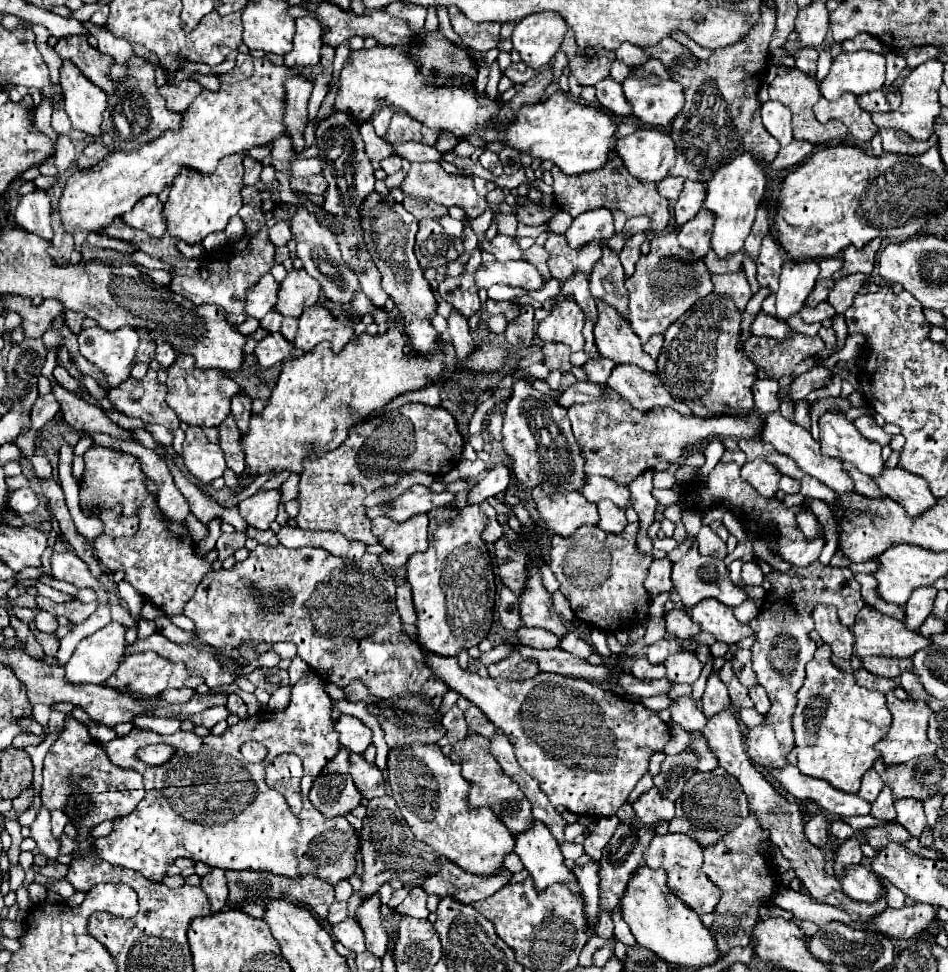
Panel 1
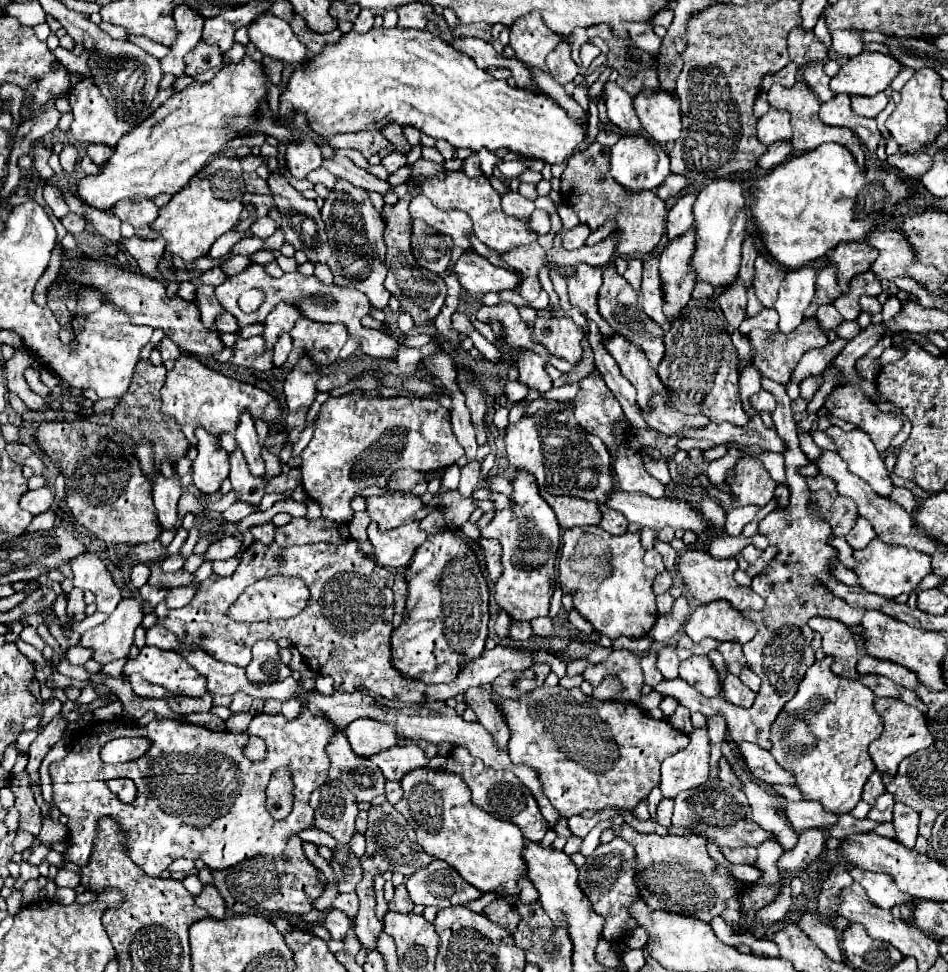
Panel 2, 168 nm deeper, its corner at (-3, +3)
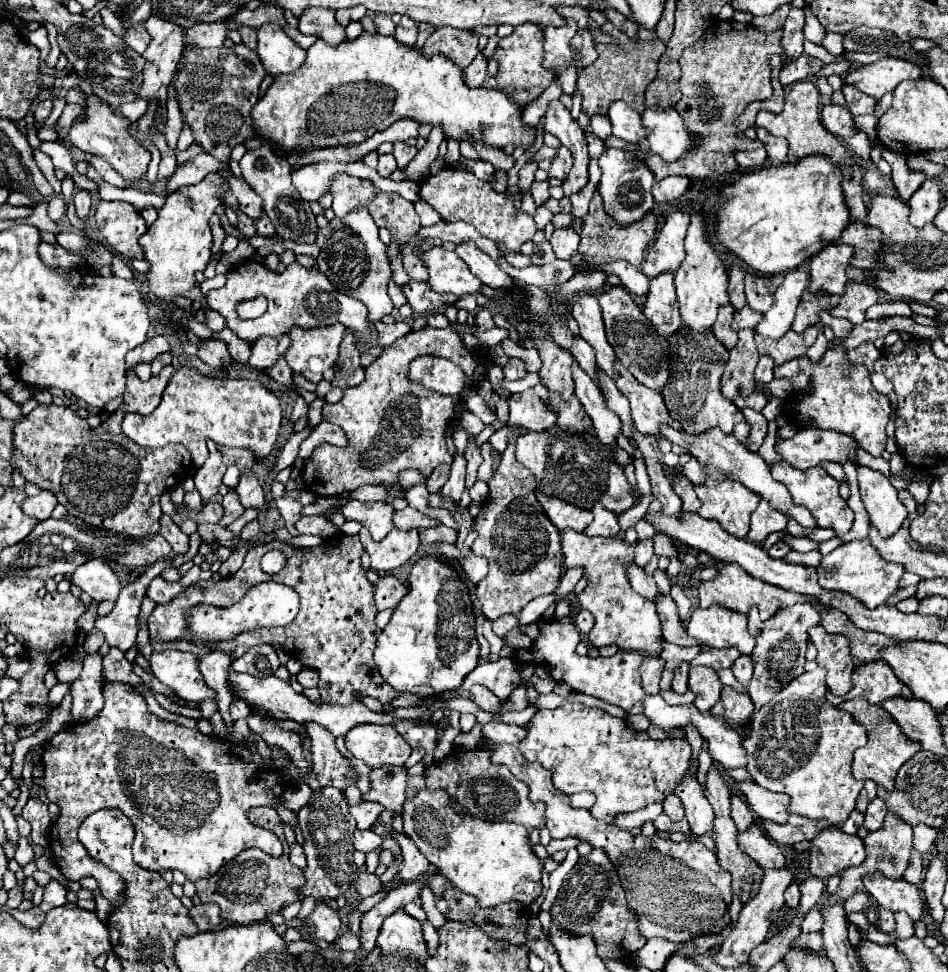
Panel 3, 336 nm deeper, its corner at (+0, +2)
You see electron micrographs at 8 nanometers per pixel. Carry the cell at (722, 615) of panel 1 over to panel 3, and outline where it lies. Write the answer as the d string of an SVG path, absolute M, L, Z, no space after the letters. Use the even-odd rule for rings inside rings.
M712 605L708 609L696 607L688 621L686 631L690 637L698 639L704 647L736 647L742 655L750 655L756 643L754 637L748 633L748 617L744 613L738 613L720 605Z

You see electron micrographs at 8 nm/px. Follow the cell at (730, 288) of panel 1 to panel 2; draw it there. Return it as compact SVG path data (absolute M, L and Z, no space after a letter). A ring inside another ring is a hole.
M735 280L735 284L731 288L725 288L717 296L717 304L729 322L727 332L733 334L733 330L737 330L739 324L743 322L745 306L747 306L747 292L745 292L745 286L741 284L741 280Z

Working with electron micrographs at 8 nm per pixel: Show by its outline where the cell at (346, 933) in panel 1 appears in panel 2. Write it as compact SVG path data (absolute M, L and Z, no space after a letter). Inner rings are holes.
M331 910L323 922L323 926L329 930L333 940L343 940L343 936L349 930L349 918L341 910Z

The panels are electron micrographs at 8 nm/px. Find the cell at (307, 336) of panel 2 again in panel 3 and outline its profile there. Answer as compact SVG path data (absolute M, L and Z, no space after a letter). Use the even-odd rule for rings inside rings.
M342 323L316 329L290 329L292 343L286 351L286 361L292 371L304 375L312 383L320 383L322 373L338 359L338 345L344 331L346 327Z

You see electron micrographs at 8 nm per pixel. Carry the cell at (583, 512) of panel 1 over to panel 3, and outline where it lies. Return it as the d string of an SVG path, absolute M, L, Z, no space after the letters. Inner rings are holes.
M536 493L544 513L550 517L550 521L558 527L558 529L576 529L576 531L584 531L590 521L594 519L590 511L580 509L576 505L570 505L562 499L556 497L546 497L544 493Z

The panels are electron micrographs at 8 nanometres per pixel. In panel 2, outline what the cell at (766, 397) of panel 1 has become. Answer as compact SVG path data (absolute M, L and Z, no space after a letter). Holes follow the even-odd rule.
M761 390L761 392L757 392L757 394L753 394L751 396L751 406L755 408L755 410L773 410L775 408L775 396L773 394L769 394L769 392L765 392L765 390Z

